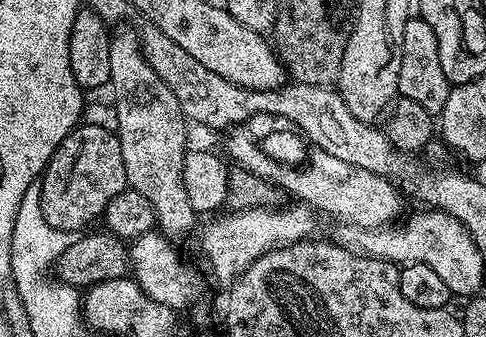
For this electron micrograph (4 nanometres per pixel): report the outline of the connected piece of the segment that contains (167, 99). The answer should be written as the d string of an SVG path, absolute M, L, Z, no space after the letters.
M117 25L112 28L111 41L111 77L108 86L113 87L113 107L117 110L117 127L115 134L123 149L123 169L127 169L127 184L135 193L143 193L147 201L155 209L157 227L162 235L178 237L185 235L199 219L198 212L191 209L191 201L187 201L187 189L183 189L183 161L187 144L185 144L185 127L187 120L181 111L179 101L175 101L175 93L167 89L167 85L155 73L147 61L141 48L141 37L129 25Z

